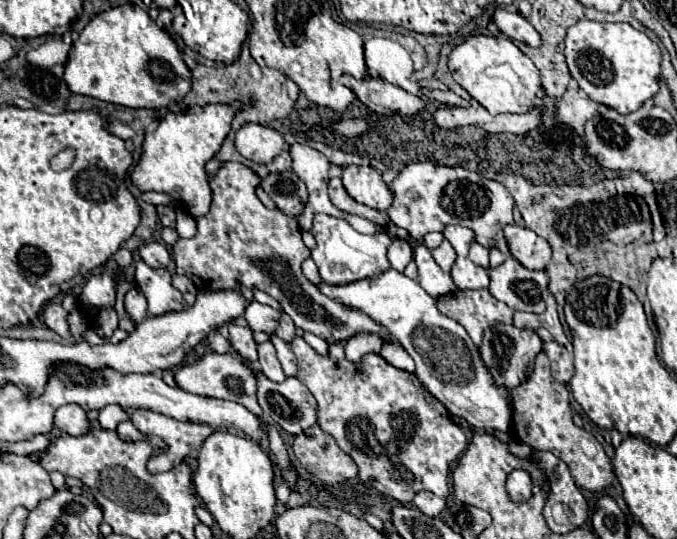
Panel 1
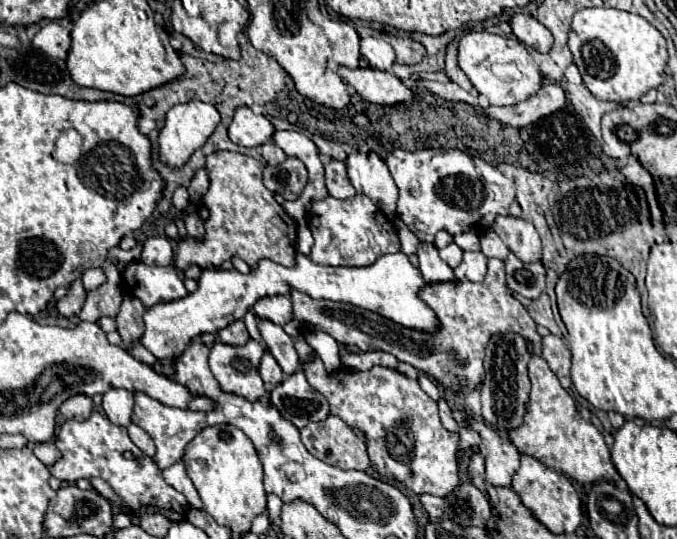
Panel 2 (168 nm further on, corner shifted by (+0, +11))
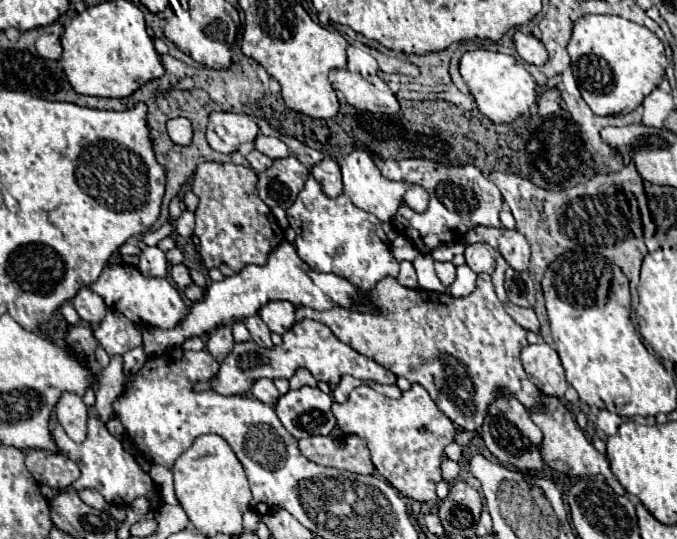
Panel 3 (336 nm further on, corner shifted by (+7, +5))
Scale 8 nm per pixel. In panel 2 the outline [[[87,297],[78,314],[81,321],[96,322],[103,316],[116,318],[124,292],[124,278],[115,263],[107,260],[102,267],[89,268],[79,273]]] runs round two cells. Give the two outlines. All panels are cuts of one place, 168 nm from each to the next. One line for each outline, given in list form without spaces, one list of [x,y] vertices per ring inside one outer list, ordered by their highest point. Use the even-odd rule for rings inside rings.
[[[107,260],[102,269],[106,271],[107,281],[87,294],[86,301],[78,314],[81,321],[96,322],[103,316],[116,318],[124,292],[124,278],[120,276],[115,263]]]
[[[102,267],[89,268],[79,273],[79,278],[88,294],[107,281],[107,274]]]

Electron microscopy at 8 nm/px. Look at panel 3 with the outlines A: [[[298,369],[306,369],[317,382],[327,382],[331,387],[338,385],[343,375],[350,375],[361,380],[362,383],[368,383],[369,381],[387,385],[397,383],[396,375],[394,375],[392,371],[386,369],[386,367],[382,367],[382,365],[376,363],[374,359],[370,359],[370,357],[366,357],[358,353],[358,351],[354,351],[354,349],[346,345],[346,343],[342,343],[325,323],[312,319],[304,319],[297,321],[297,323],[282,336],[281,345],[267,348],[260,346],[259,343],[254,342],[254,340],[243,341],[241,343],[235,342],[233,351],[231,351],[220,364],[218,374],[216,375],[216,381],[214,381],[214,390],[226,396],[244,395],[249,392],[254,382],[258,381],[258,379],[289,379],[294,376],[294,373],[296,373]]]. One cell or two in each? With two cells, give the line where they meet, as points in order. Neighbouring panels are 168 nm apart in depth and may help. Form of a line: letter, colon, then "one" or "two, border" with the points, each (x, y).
A: one

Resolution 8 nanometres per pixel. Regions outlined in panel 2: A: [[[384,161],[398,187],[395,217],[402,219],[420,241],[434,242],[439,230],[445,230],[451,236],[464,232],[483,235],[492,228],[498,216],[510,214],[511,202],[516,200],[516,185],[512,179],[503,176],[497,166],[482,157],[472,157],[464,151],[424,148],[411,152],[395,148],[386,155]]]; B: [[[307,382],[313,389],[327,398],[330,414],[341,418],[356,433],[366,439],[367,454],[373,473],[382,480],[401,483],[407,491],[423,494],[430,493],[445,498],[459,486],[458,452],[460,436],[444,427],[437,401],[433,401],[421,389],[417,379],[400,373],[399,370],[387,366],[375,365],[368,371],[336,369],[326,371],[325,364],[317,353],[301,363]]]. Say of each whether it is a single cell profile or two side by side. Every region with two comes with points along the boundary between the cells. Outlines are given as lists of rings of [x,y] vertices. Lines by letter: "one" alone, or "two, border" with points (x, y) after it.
A: one
B: one

